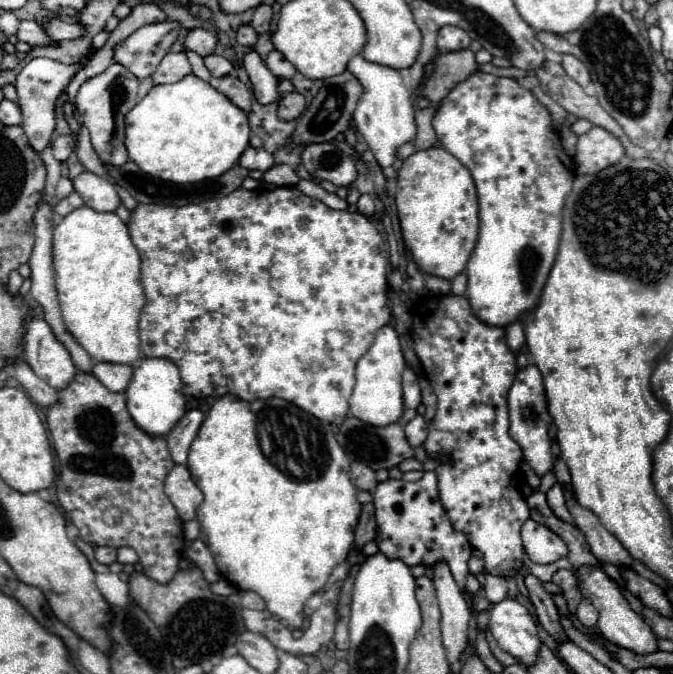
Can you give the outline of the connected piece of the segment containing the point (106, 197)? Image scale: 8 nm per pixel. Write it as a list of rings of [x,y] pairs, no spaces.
[[[85,171],[73,181],[73,185],[75,191],[83,197],[85,205],[95,211],[115,211],[121,205],[115,185],[105,177]]]

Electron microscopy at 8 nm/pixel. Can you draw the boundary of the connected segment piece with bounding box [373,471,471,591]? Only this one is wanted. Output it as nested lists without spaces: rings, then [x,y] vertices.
[[[427,471],[423,479],[415,483],[407,483],[403,479],[387,479],[379,483],[373,491],[373,503],[375,503],[375,519],[377,519],[377,545],[381,553],[385,553],[391,559],[401,559],[411,567],[435,565],[437,561],[445,559],[461,591],[465,591],[471,545],[465,533],[453,529],[439,501],[435,471]]]

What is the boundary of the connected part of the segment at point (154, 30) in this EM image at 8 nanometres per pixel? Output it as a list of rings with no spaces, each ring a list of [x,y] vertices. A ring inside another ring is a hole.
[[[175,21],[145,25],[115,47],[113,61],[125,65],[139,79],[151,77],[169,47],[177,41],[179,29],[179,23]]]

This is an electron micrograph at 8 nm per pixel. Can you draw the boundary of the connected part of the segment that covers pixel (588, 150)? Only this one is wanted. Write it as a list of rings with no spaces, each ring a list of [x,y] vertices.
[[[593,127],[589,133],[579,135],[575,153],[575,173],[589,175],[615,165],[625,155],[621,141],[603,127]]]

